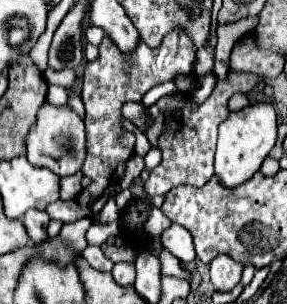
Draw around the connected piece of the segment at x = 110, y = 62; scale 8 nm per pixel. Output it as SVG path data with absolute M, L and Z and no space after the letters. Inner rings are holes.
M170 32L164 38L164 44L160 48L152 50L146 44L140 44L134 54L120 54L118 48L106 38L100 46L100 58L96 62L88 62L84 70L84 88L82 88L82 102L86 106L86 160L82 166L82 172L94 180L92 186L84 188L76 200L50 204L46 210L52 220L62 222L74 222L78 218L90 216L100 212L104 206L104 200L108 200L110 192L120 190L118 182L124 174L124 162L128 156L134 154L134 134L126 132L120 126L120 106L128 100L142 100L142 96L166 82L174 80L176 74L190 74L192 72L192 60L196 58L196 48L184 32ZM80 200L88 200L88 208L80 208Z

